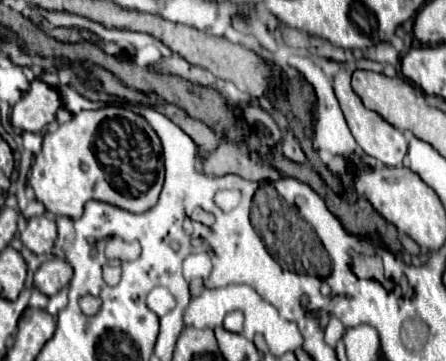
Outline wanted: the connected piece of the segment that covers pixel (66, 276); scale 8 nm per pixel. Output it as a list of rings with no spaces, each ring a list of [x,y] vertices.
[[[55,257],[55,259],[43,263],[43,265],[37,269],[37,273],[35,273],[35,277],[33,277],[33,283],[35,283],[35,287],[37,287],[41,293],[45,293],[47,297],[51,297],[51,295],[55,295],[57,291],[61,291],[63,287],[69,285],[71,275],[73,275],[71,265],[69,265],[65,259]]]

